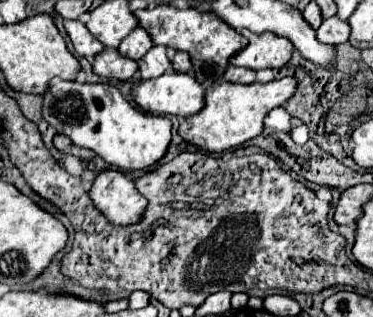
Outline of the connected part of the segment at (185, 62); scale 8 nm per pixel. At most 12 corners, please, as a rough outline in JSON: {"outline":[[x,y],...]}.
{"outline":[[186,52],[172,54],[172,68],[176,72],[190,72],[192,62]]}

